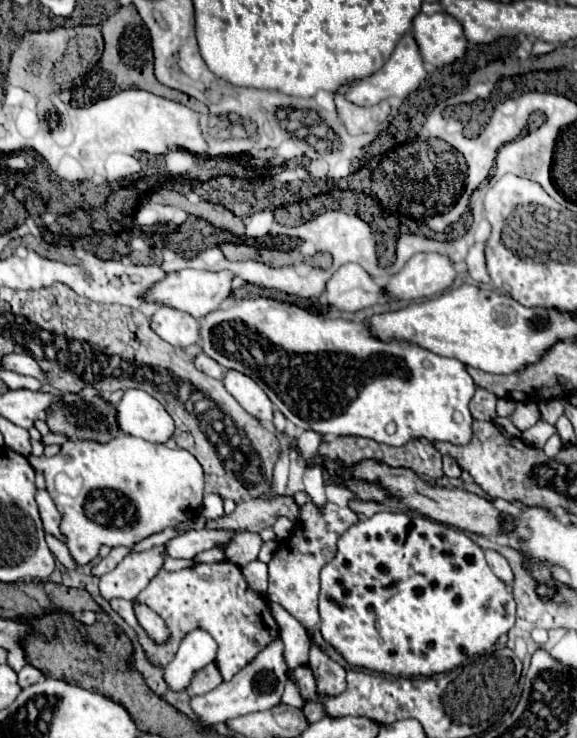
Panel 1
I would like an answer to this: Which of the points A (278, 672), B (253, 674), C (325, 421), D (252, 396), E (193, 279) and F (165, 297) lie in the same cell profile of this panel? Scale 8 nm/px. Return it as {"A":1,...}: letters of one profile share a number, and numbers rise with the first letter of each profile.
{"A":1,"B":1,"C":2,"D":3,"E":4,"F":4}

